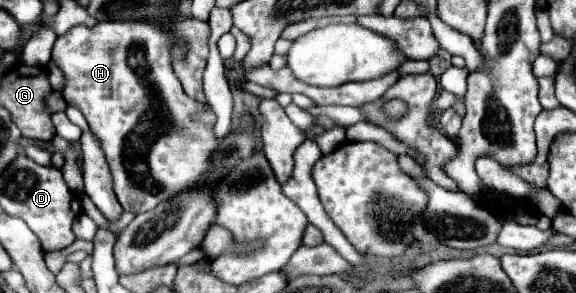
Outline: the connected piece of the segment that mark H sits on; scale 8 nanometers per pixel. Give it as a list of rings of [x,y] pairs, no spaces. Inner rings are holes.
[[[105,21],[95,27],[77,25],[55,41],[53,61],[65,75],[65,101],[81,109],[93,133],[101,139],[113,173],[113,189],[125,211],[135,215],[151,211],[161,201],[193,187],[207,175],[221,139],[213,133],[213,125],[203,125],[193,119],[195,113],[205,111],[205,105],[183,93],[169,65],[169,35],[165,29],[137,21]]]

